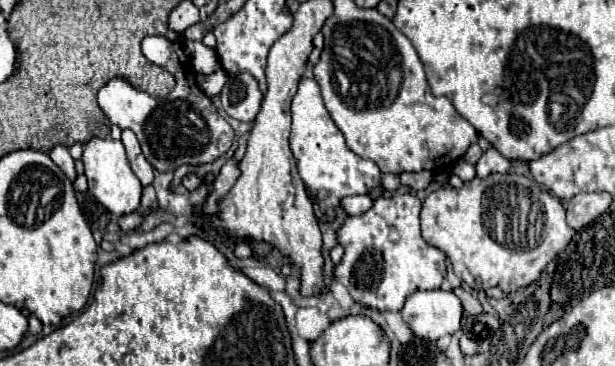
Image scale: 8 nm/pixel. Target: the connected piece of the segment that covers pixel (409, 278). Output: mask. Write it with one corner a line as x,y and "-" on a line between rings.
403,193
393,197
379,197
373,201
373,207
361,215
347,215
343,225
337,229
337,241
345,247
345,255
339,265
335,265
333,275
337,281
341,281
349,295
367,307
375,307
379,311
399,311
403,309
409,295
423,289
439,289
445,275
445,253
429,243
423,241
421,229
419,229
419,211
421,201
415,193

